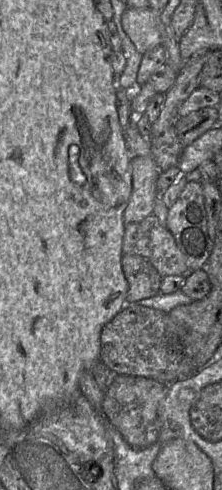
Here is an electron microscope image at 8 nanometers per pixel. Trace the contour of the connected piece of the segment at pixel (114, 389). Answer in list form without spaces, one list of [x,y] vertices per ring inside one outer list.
[[[112,374],[101,410],[131,446],[142,449],[156,443],[160,433],[158,409],[168,392],[168,385],[153,378]]]

